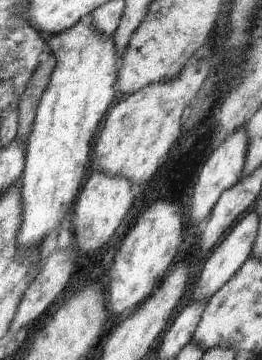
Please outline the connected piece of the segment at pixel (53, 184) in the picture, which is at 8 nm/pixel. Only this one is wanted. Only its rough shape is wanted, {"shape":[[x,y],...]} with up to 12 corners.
{"shape":[[94,23],[49,36],[56,67],[20,179],[20,249],[64,221],[119,52]]}

